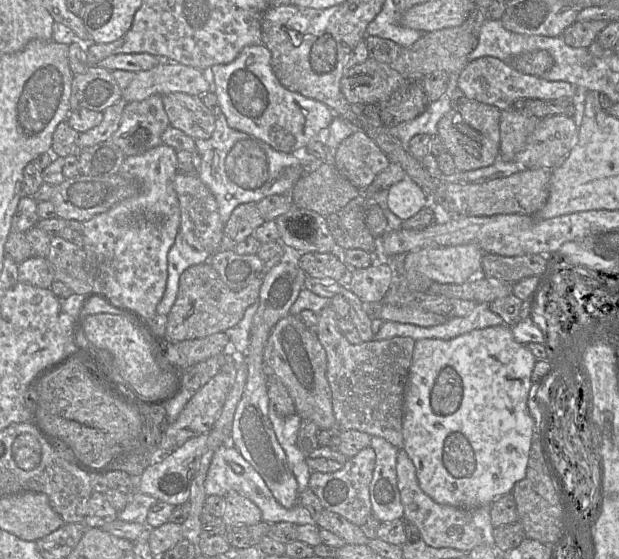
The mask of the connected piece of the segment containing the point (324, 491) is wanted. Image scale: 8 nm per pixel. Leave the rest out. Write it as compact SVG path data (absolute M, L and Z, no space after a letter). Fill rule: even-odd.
M371 446L348 458L344 466L332 473L311 472L309 488L319 498L324 509L339 514L349 522L361 527L372 514L369 485L375 467L375 452Z

